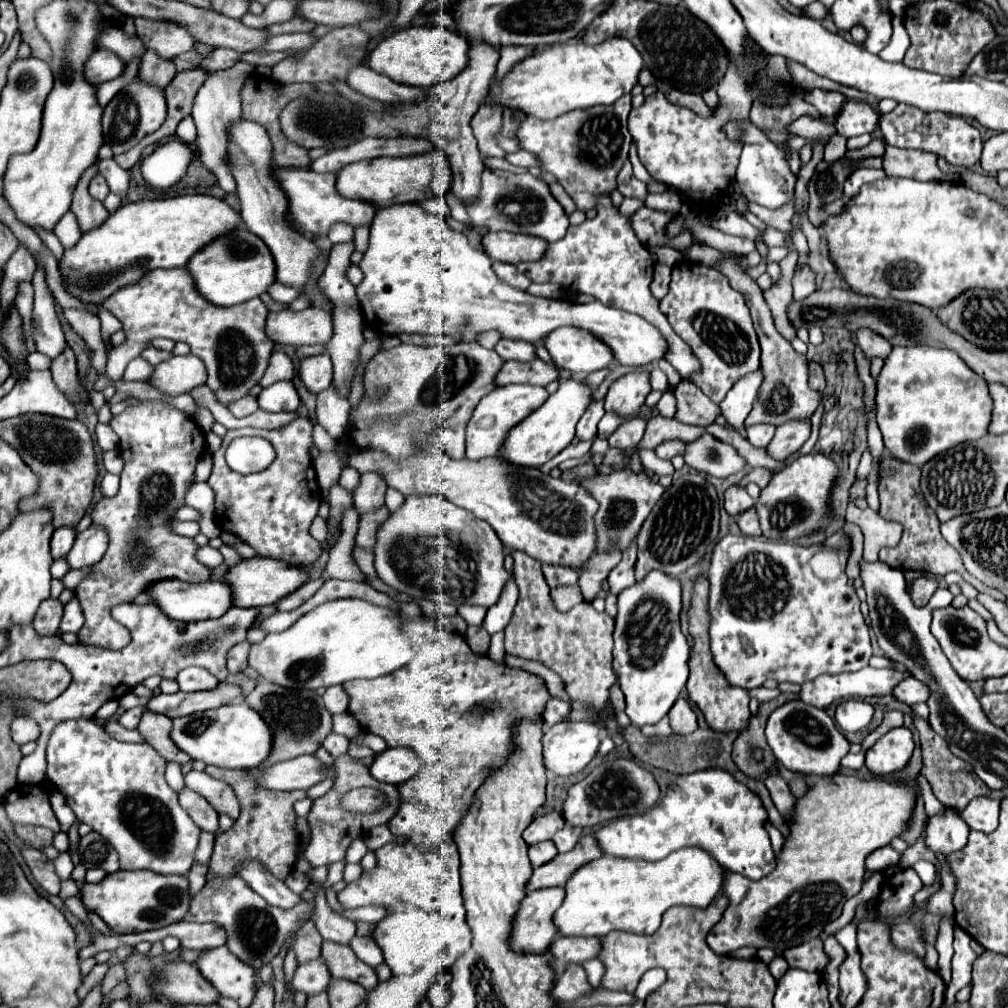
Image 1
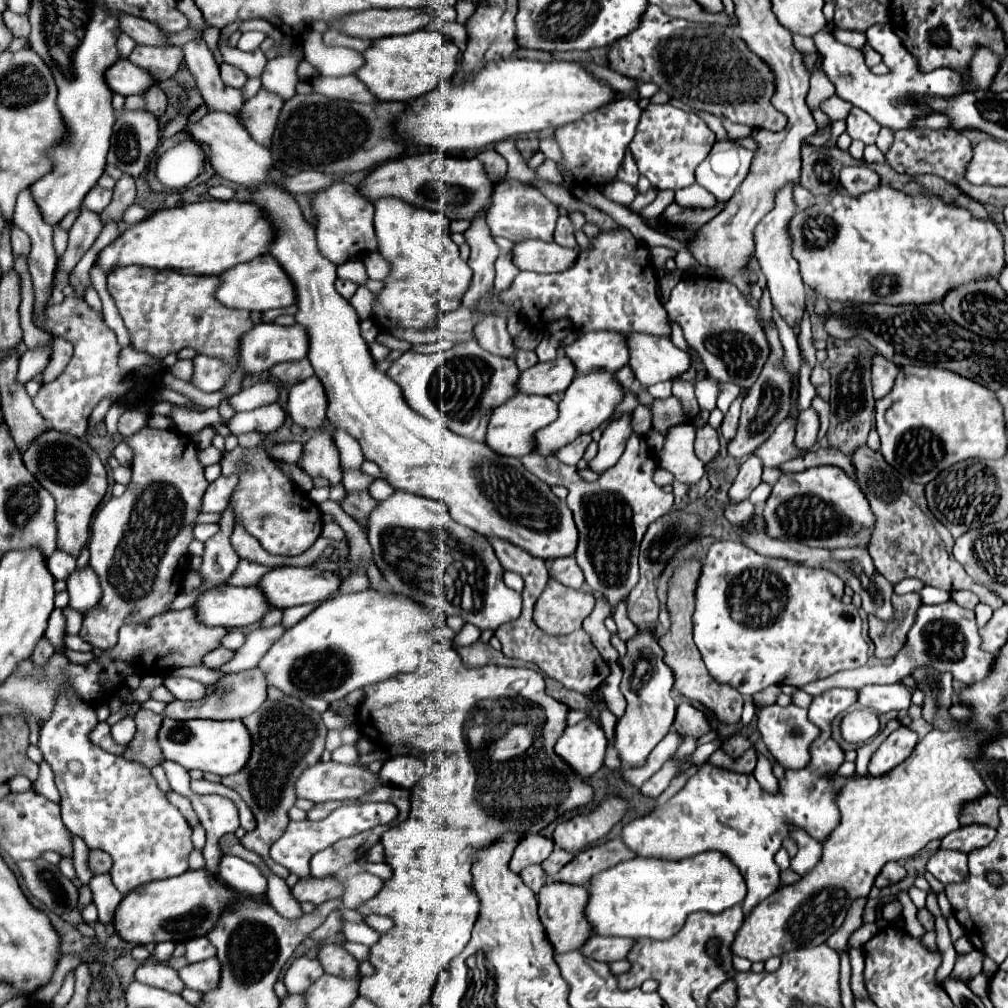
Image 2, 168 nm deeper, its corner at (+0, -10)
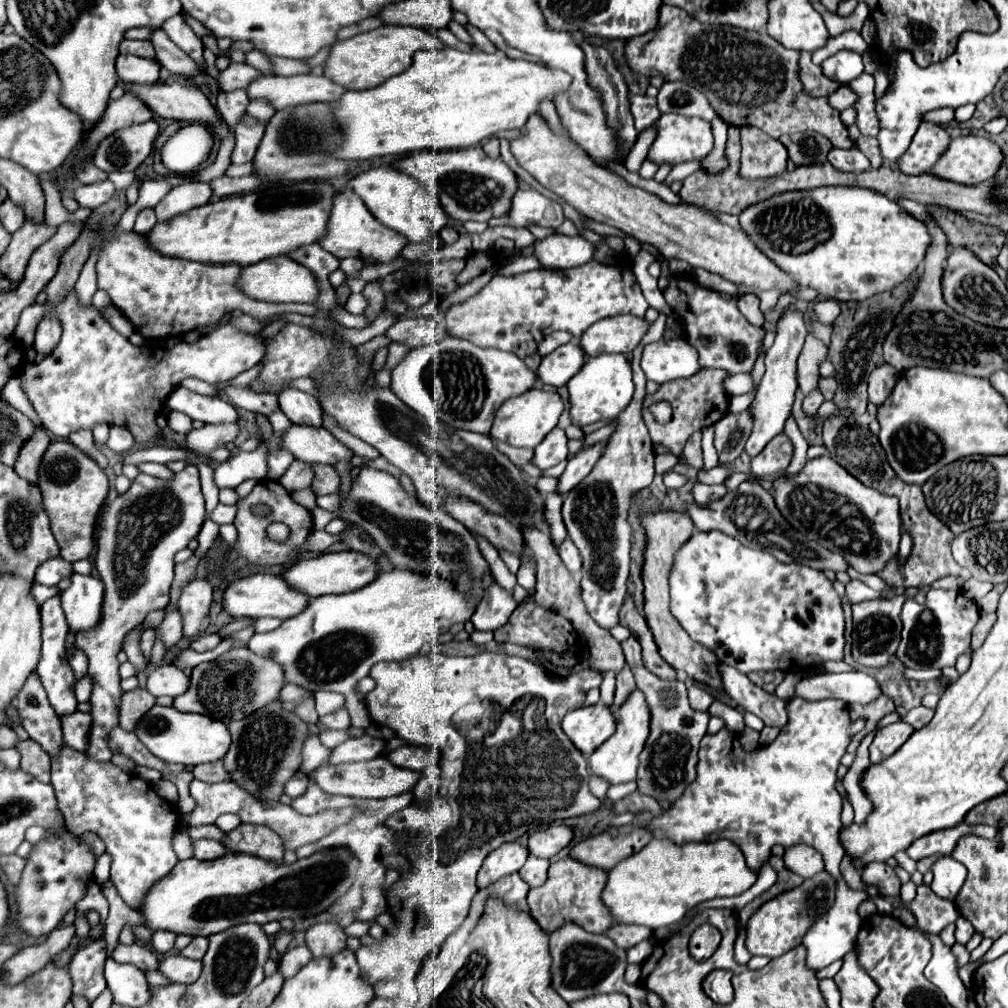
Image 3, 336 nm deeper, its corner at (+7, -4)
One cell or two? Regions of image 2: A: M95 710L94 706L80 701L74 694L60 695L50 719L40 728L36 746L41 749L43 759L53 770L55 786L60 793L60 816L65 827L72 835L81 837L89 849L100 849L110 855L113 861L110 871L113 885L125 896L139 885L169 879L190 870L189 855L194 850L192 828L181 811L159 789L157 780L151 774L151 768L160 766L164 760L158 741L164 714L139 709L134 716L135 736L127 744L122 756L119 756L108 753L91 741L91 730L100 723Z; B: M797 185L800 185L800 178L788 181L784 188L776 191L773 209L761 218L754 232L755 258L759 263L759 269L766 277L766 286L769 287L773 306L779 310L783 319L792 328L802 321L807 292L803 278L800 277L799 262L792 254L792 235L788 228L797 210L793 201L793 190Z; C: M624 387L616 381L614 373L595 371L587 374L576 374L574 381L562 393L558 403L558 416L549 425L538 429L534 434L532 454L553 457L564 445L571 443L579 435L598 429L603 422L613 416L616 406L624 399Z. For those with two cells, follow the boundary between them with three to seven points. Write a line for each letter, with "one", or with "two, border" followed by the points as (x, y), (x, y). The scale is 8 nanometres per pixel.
A: two, border (122, 756), (135, 760), (150, 769)
B: one
C: one

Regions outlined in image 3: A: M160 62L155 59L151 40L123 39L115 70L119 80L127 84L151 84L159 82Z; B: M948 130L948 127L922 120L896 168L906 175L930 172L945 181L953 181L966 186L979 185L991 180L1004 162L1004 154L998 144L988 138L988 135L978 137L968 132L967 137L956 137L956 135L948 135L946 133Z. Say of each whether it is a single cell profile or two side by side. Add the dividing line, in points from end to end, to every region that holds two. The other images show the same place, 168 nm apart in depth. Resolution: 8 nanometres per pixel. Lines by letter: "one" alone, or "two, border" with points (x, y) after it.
A: two, border (119, 54), (134, 54), (154, 59)
B: two, border (952, 135), (947, 148), (930, 168), (930, 171)

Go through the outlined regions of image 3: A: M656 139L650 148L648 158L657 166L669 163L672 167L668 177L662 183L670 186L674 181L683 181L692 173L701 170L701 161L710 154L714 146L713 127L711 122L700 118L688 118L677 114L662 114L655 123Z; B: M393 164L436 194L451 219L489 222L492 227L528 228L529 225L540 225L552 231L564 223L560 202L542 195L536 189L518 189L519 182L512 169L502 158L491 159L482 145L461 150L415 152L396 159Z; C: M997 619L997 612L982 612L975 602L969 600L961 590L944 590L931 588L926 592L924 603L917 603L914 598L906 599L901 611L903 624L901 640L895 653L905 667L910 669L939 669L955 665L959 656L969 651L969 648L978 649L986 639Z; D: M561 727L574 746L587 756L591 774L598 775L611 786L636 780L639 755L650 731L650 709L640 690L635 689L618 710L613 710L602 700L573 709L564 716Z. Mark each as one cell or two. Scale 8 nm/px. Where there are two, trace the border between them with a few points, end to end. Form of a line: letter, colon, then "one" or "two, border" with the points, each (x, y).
A: two, border (701, 160), (699, 158), (692, 158), (687, 161), (678, 162), (673, 166)
B: two, border (518, 189), (512, 196), (507, 214), (492, 217), (488, 221)
C: two, border (980, 613), (970, 634), (971, 647)
D: two, border (613, 710), (616, 722), (615, 731), (587, 756)

